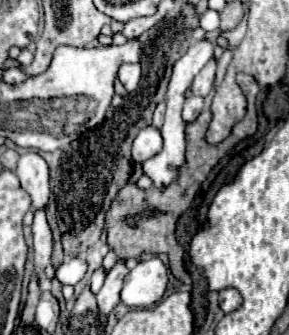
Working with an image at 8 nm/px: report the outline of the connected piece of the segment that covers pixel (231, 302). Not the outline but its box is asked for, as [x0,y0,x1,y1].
[220,288,242,314]

